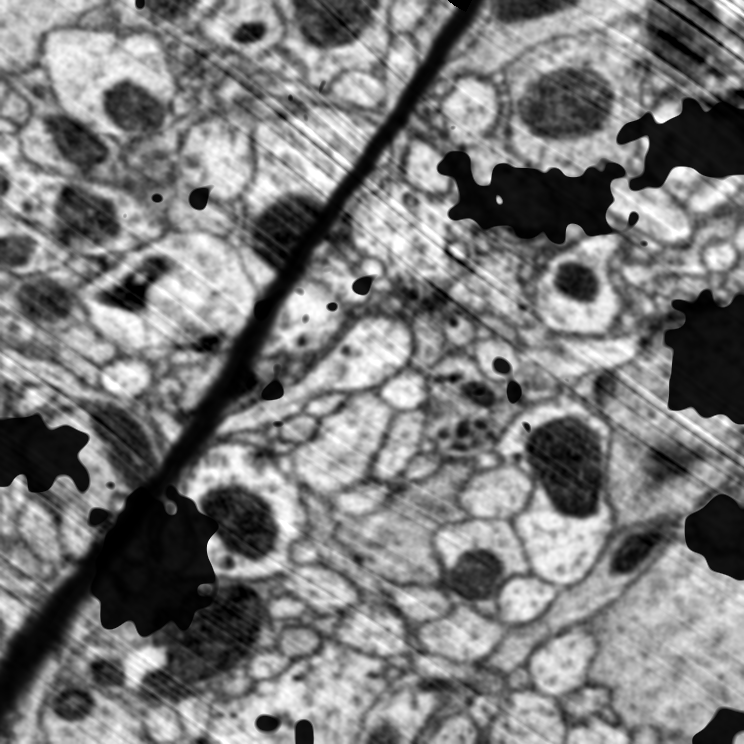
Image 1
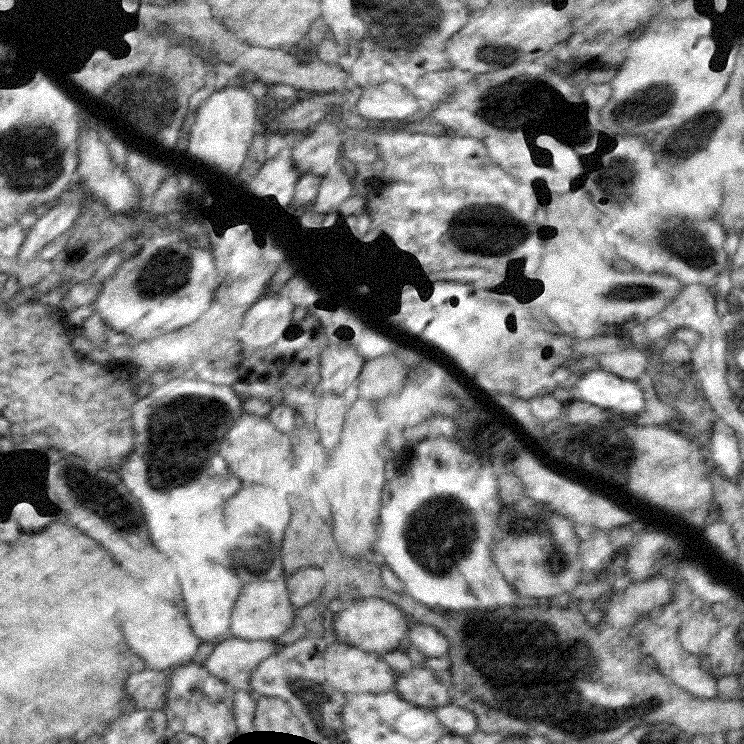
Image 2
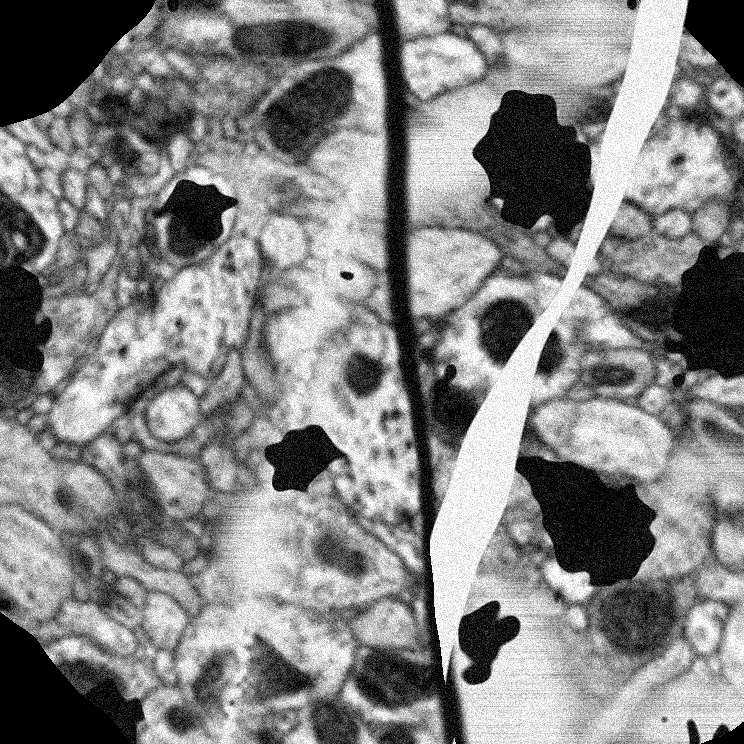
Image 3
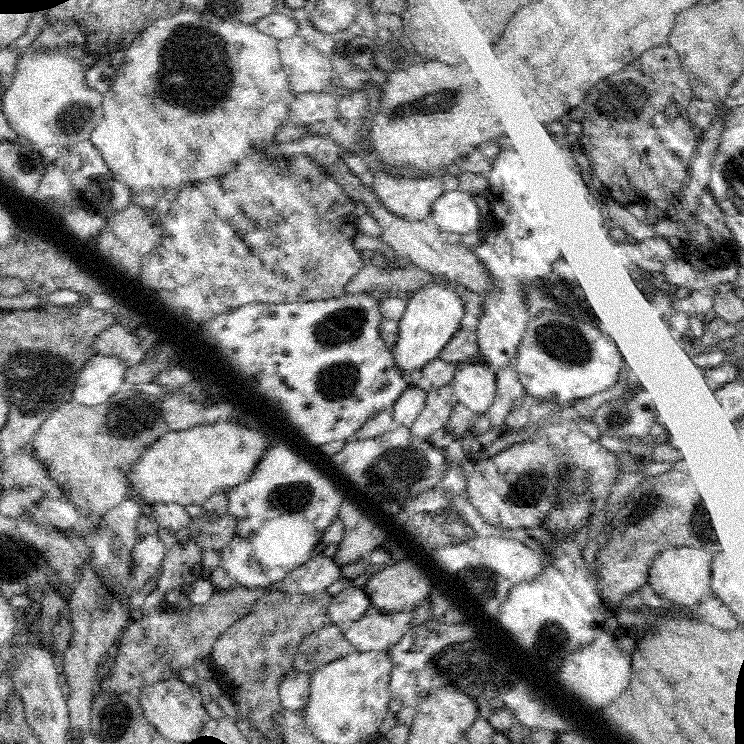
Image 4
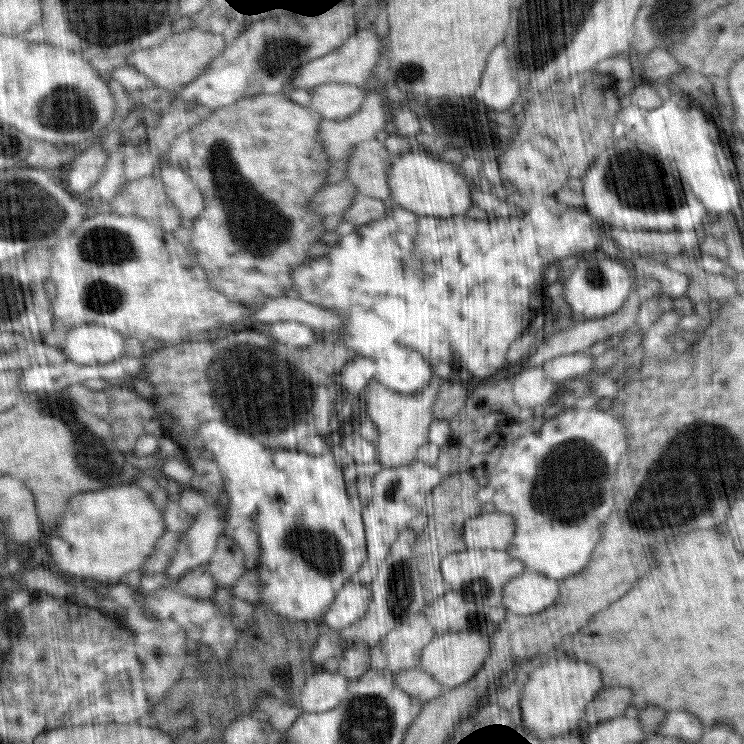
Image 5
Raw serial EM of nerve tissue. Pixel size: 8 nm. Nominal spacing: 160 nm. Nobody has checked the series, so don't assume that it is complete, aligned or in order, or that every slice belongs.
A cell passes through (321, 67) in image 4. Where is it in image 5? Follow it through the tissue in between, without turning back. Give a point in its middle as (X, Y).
(334, 102)

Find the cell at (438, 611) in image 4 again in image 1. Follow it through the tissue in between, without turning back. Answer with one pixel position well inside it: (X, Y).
(420, 604)

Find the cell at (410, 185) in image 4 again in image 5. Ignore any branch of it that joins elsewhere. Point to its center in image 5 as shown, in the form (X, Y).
(368, 172)

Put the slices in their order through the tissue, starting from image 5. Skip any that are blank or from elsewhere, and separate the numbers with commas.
5, 1, 2, 3, 4

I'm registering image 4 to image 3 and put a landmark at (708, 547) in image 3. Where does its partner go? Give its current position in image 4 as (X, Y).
(33, 460)

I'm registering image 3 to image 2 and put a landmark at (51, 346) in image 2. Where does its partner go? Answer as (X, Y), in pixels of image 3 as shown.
(157, 138)

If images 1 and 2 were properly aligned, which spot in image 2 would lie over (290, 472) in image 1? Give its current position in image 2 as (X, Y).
(382, 486)

